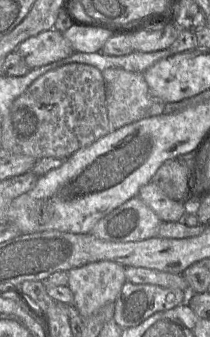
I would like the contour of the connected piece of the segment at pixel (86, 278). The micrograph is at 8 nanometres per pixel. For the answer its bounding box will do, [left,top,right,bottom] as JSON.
[67,261,126,319]

